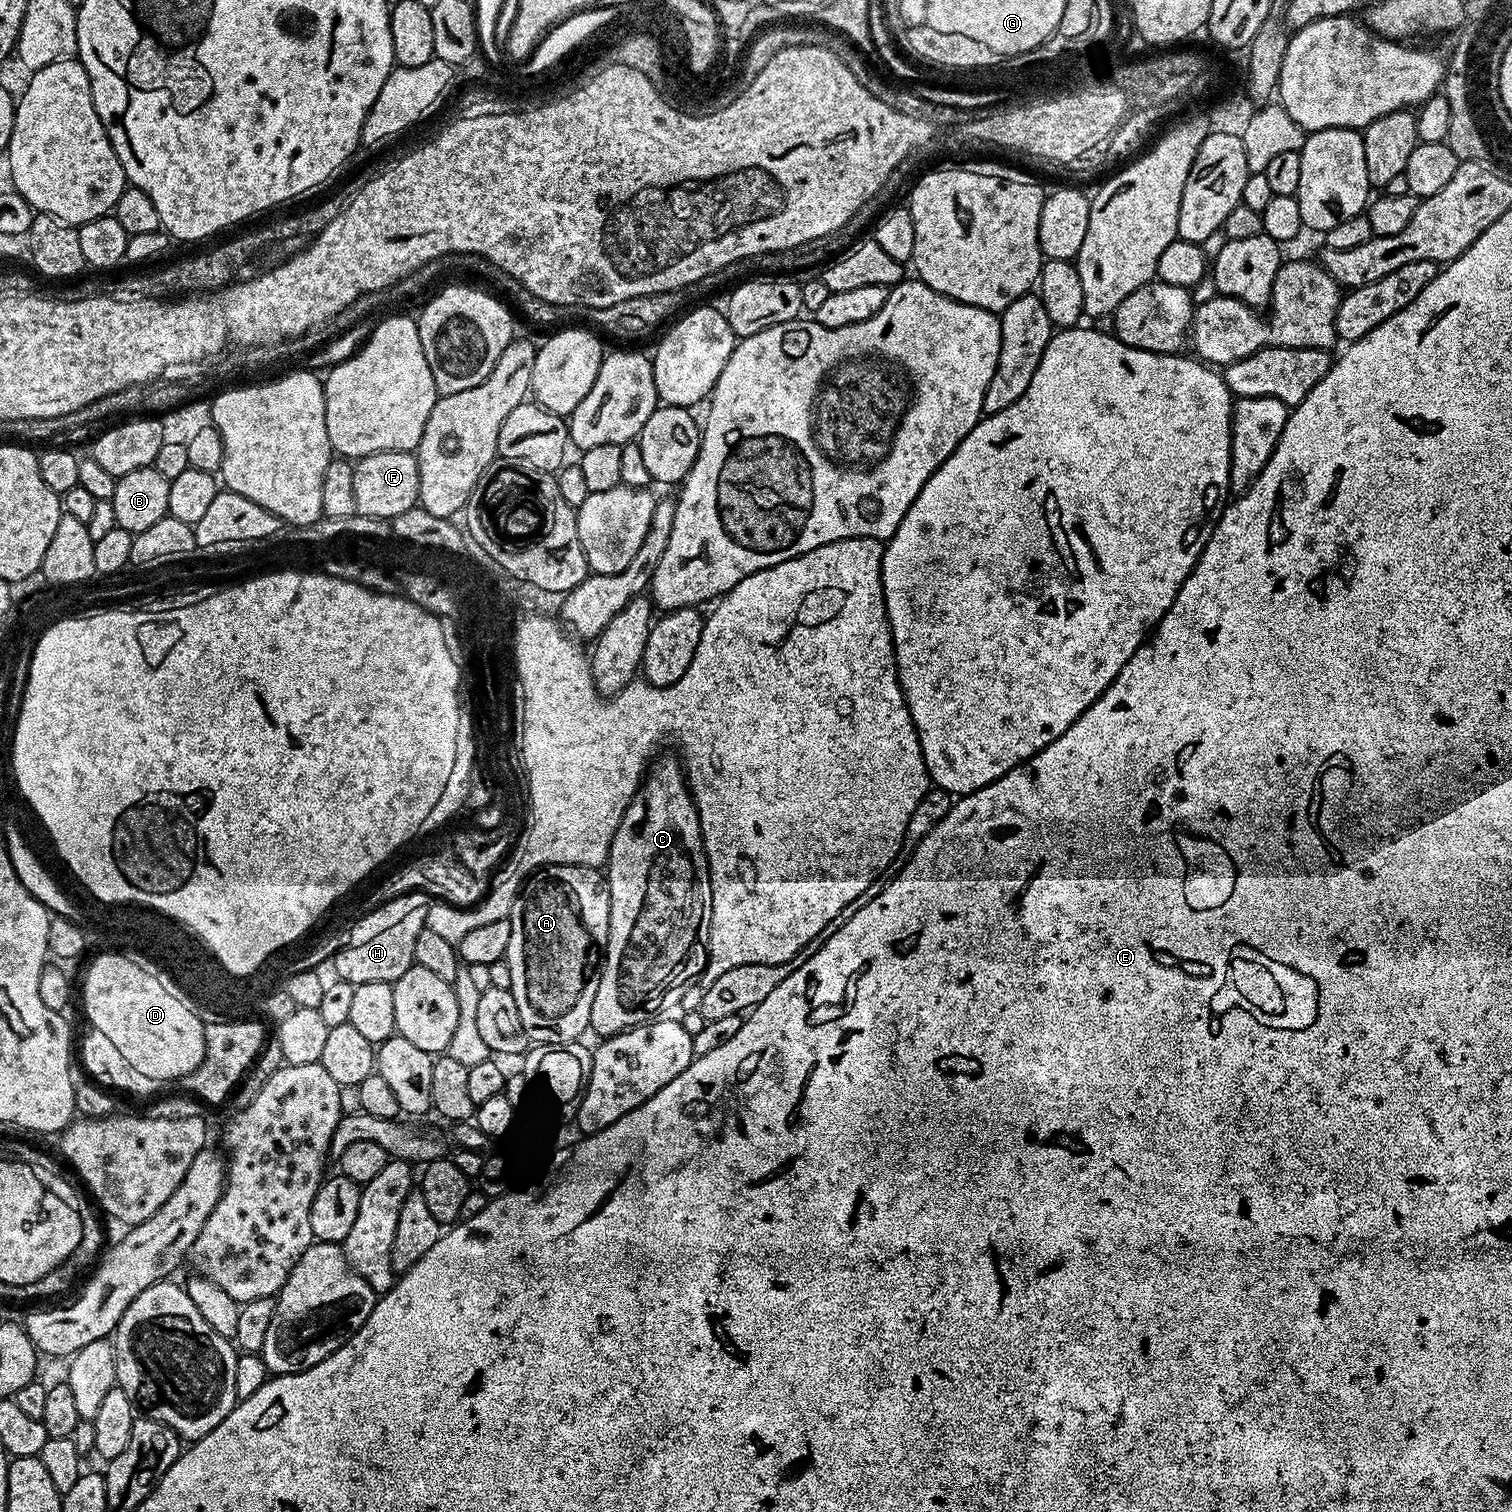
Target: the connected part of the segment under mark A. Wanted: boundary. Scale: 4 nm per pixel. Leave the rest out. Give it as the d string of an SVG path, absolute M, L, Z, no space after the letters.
M581 864L547 865L524 881L508 921L510 946L506 959L510 966L510 988L529 1041L533 1045L579 1041L583 1037L580 1035L590 1028L590 1006L594 1006L594 994L598 994L600 969L608 946L610 890L605 873Z

